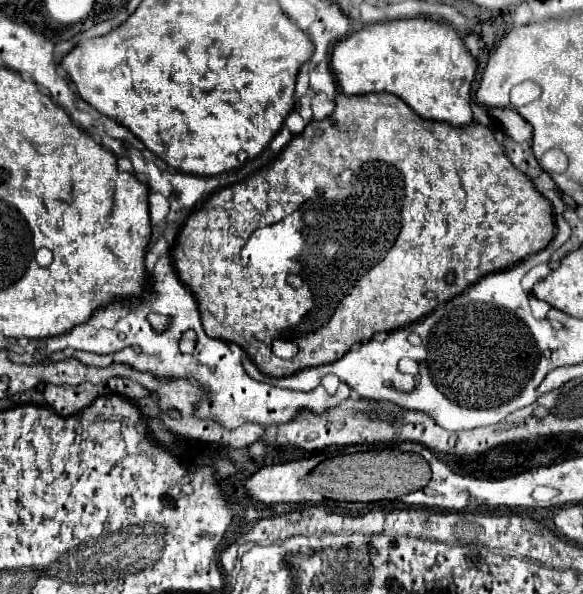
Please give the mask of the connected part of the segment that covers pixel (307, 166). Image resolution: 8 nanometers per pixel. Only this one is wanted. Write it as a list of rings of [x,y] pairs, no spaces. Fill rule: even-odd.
[[[338,94],[334,102],[336,102],[334,114],[320,122],[312,120],[304,128],[302,134],[290,140],[290,144],[280,152],[274,164],[270,164],[268,168],[262,168],[258,176],[250,176],[244,182],[236,182],[228,188],[214,192],[200,210],[192,212],[182,226],[178,234],[178,246],[174,248],[174,266],[178,270],[180,280],[196,296],[204,332],[210,338],[222,338],[226,342],[236,342],[242,350],[246,350],[246,354],[254,360],[260,372],[274,376],[274,378],[296,374],[308,366],[322,366],[328,362],[336,362],[354,344],[370,340],[376,332],[398,330],[398,328],[412,324],[414,320],[428,316],[436,306],[458,296],[482,276],[512,268],[526,256],[532,256],[544,250],[548,242],[554,238],[554,220],[552,220],[550,200],[544,198],[536,190],[534,182],[526,174],[516,170],[516,166],[508,160],[504,148],[496,142],[488,126],[470,124],[464,128],[454,128],[444,122],[424,120],[394,94],[364,94],[364,96]],[[332,234],[334,234],[334,246],[326,244],[324,248],[324,238],[332,242]],[[294,272],[304,276],[304,284],[300,288],[292,288],[286,282],[286,278]],[[274,338],[284,338],[284,340],[298,344],[300,352],[296,354],[296,358],[282,360],[274,356],[270,350]]]

